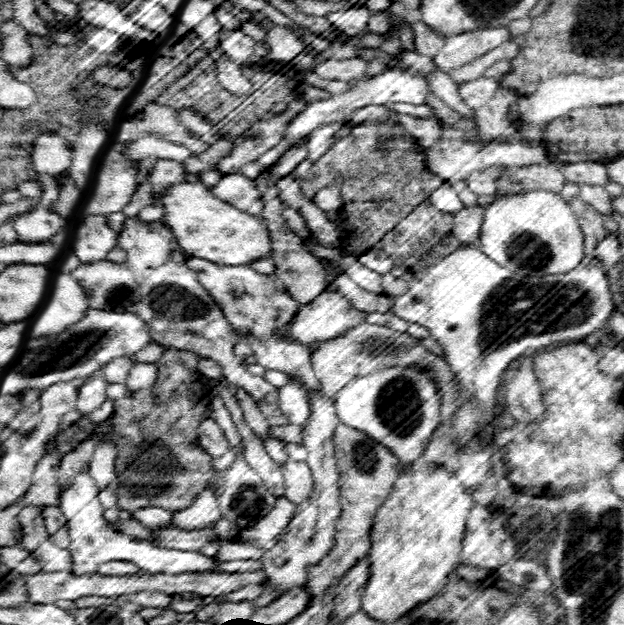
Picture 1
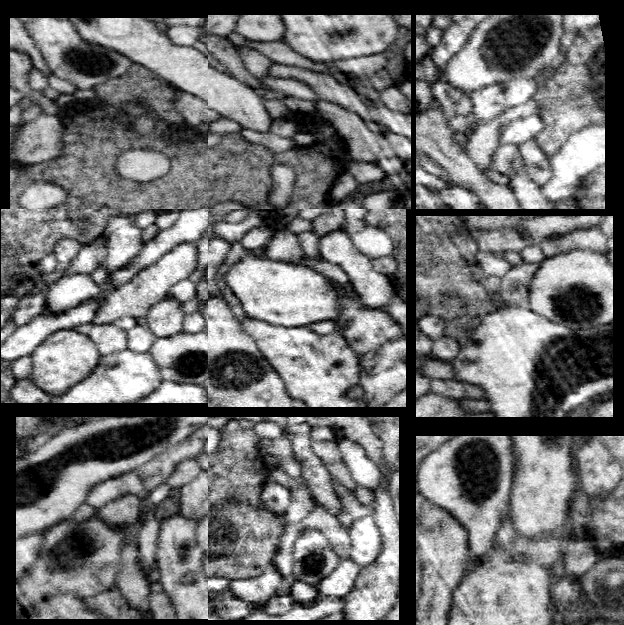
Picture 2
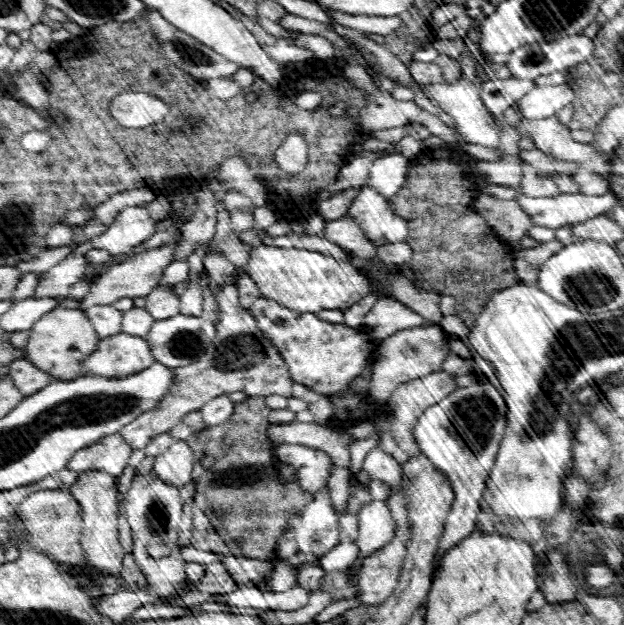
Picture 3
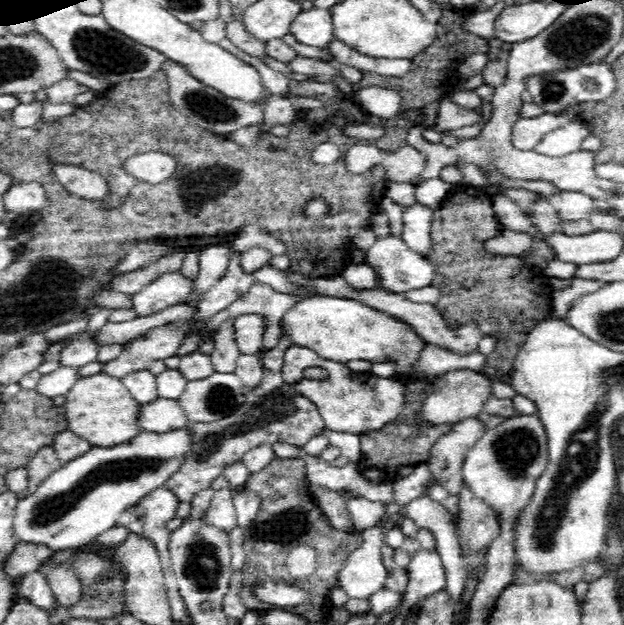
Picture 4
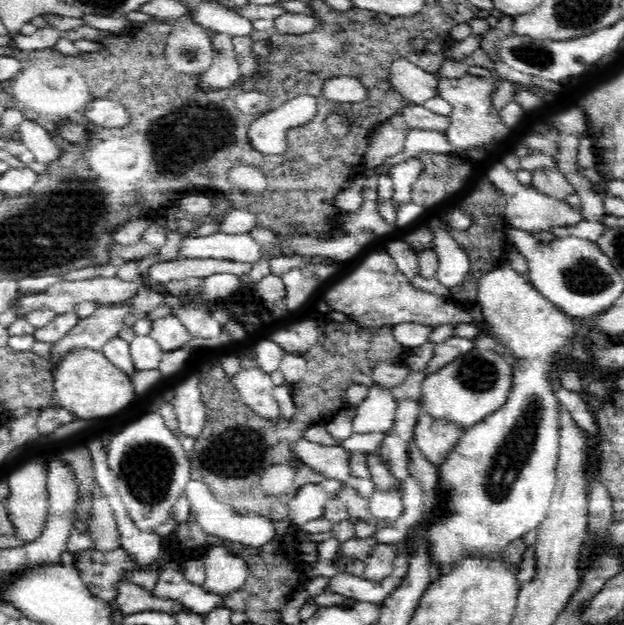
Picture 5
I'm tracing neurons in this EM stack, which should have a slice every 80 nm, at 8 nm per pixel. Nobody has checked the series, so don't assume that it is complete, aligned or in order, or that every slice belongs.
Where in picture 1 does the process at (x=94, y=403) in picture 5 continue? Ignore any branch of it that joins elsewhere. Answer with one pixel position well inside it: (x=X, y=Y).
(x=23, y=291)

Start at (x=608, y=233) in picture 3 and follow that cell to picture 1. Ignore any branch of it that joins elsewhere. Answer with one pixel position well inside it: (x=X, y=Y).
(x=547, y=178)

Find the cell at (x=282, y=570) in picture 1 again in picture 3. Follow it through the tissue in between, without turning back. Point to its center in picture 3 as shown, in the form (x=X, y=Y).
(x=380, y=577)

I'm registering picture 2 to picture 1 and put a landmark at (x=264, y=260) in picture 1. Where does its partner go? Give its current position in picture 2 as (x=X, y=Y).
(x=319, y=318)

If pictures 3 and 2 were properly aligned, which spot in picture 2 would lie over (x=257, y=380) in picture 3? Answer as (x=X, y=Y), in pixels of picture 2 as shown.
(x=251, y=398)

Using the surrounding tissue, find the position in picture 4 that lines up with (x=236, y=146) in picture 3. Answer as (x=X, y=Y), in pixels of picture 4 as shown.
(x=262, y=200)

